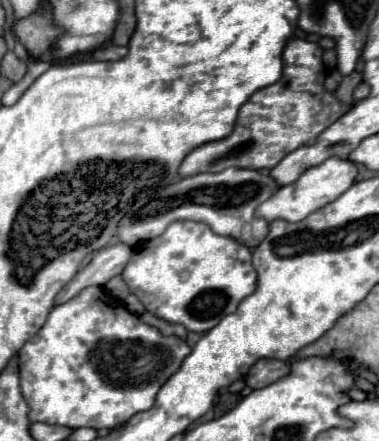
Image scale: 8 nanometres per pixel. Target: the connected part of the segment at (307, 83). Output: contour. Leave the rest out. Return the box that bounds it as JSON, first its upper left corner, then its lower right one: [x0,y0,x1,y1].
[178,39,350,177]

